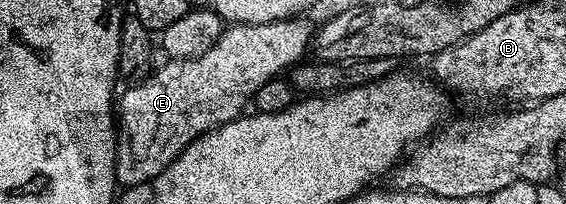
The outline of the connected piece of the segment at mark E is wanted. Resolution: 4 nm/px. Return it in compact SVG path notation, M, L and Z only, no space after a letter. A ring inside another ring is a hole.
M306 16L281 18L268 24L236 22L227 25L203 54L166 60L158 71L143 77L139 86L120 98L114 161L117 185L129 188L151 182L201 134L239 117L262 85L303 59L302 53L311 49L314 32Z

